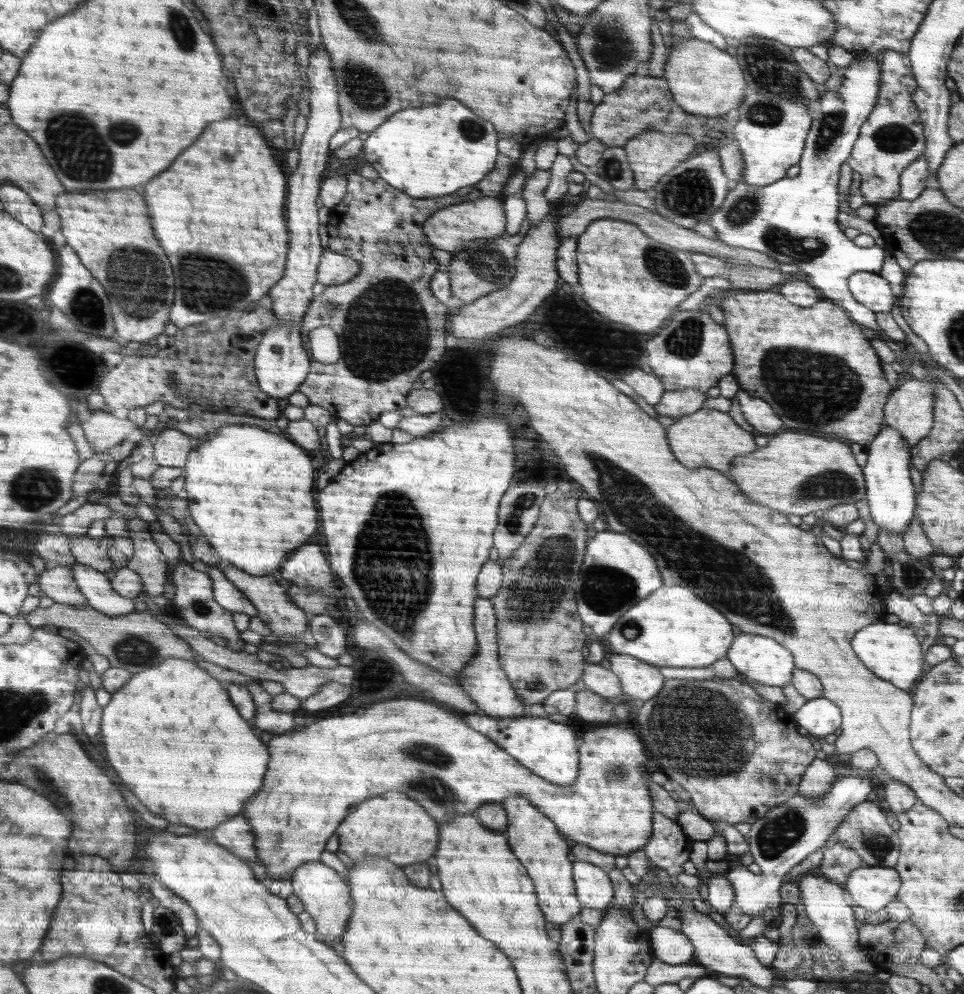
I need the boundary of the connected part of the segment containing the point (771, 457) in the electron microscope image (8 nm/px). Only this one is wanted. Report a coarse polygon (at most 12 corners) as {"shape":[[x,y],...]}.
{"shape":[[784,432],[738,455],[748,500],[802,517],[864,498],[853,450]]}

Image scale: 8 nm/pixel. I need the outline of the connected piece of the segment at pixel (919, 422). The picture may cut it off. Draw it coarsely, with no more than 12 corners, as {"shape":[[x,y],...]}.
{"shape":[[901,380],[886,426],[910,449],[932,430],[934,382]]}

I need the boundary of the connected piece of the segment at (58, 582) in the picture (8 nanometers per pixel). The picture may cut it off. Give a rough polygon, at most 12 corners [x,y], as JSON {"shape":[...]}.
{"shape":[[73,566],[46,570],[38,588],[55,602],[90,604]]}

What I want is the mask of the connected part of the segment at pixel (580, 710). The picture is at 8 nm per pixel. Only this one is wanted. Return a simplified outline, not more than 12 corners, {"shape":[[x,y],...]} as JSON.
{"shape":[[586,688],[576,691],[576,713],[604,724],[614,704]]}

